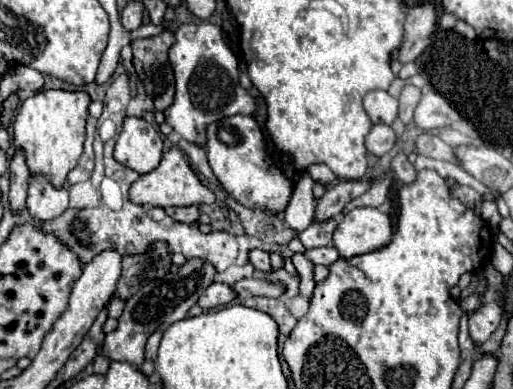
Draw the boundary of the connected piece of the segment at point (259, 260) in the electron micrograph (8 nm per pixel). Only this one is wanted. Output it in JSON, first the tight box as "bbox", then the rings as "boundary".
{"bbox":[249,250,271,272],"boundary":[[[253,250],[249,254],[249,260],[251,264],[257,268],[257,270],[263,270],[263,272],[271,272],[271,262],[269,262],[269,254],[263,252],[263,250]]]}

